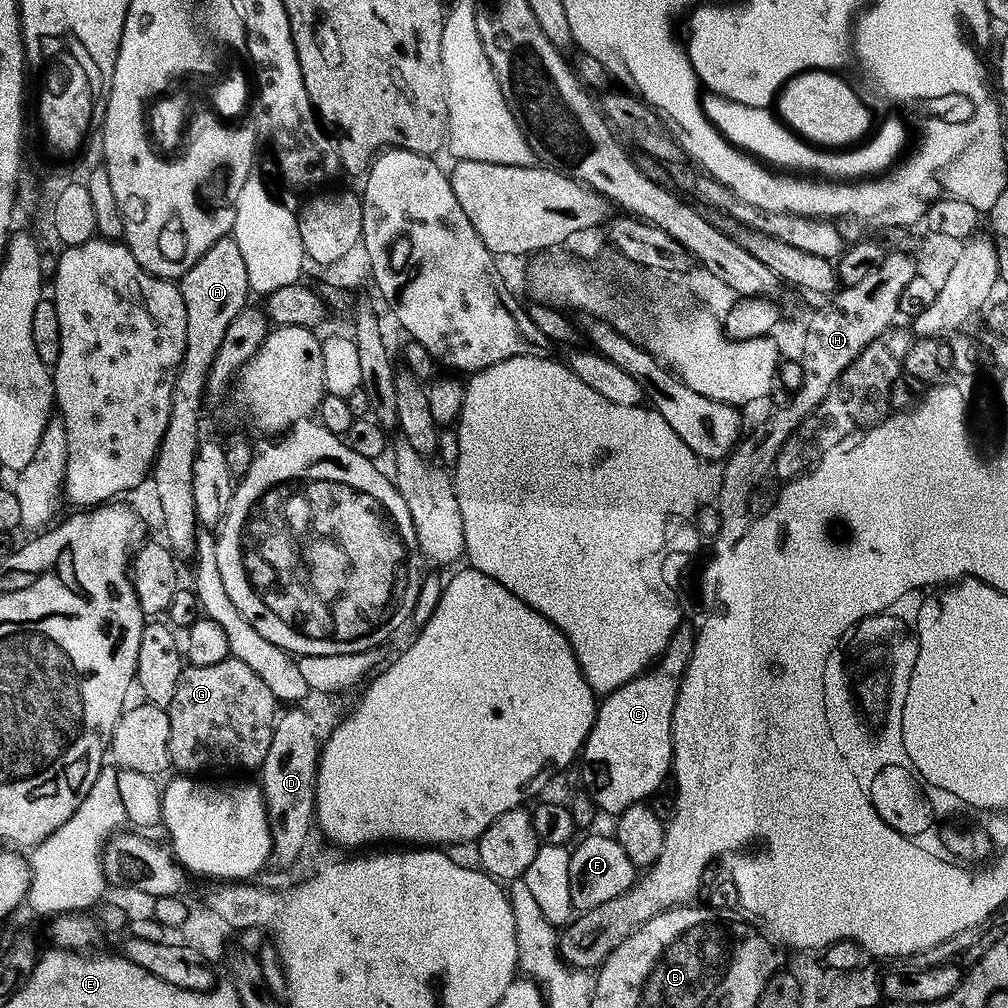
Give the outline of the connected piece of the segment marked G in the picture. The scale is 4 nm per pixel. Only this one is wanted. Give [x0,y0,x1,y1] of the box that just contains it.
[166,658,278,774]

